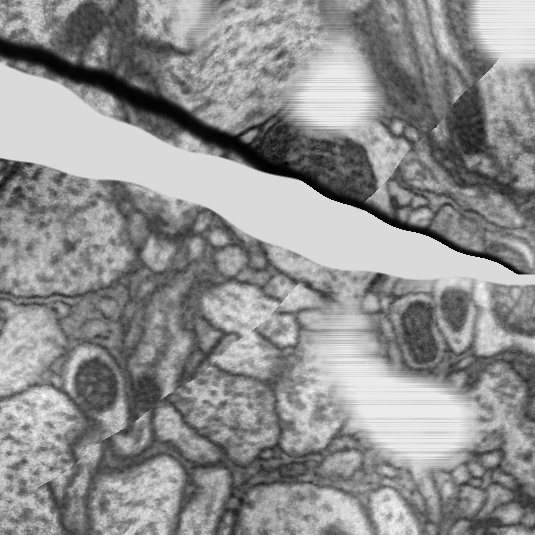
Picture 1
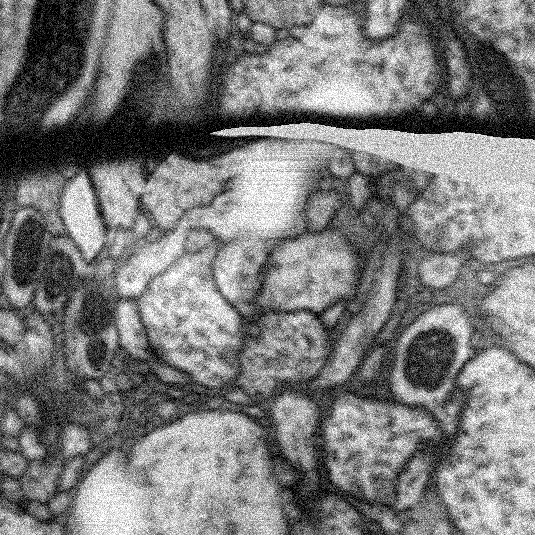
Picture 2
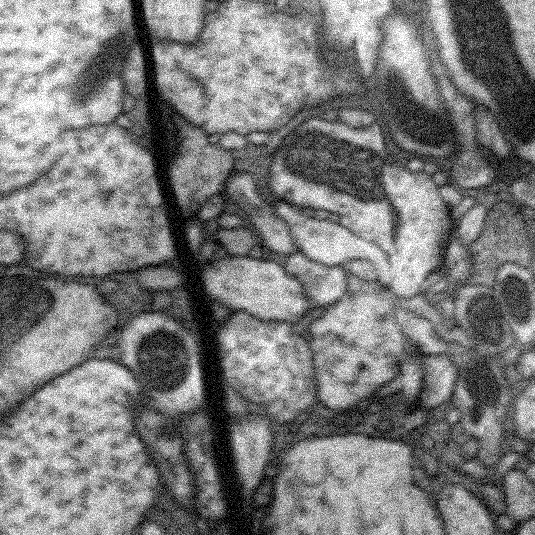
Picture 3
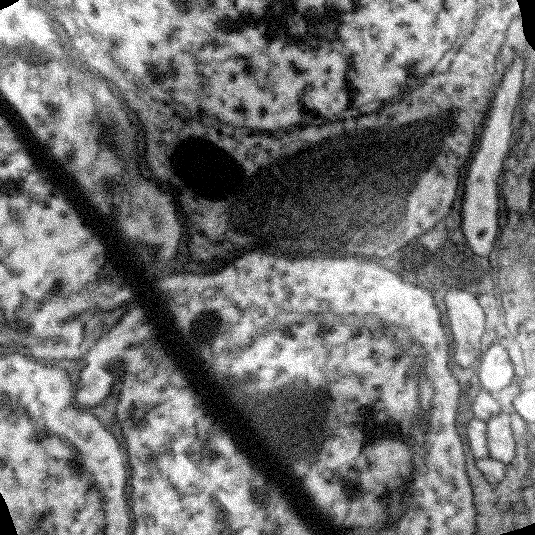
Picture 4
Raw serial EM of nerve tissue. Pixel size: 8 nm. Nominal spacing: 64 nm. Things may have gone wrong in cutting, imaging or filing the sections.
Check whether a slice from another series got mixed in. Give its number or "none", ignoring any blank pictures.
4

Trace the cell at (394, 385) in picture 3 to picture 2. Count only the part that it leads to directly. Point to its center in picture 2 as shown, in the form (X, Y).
(170, 376)

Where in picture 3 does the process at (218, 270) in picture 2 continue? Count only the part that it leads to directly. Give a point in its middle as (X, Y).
(325, 285)

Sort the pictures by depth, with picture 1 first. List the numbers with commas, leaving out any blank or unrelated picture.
1, 3, 2

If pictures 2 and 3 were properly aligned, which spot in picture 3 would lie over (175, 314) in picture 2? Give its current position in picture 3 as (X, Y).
(383, 328)

